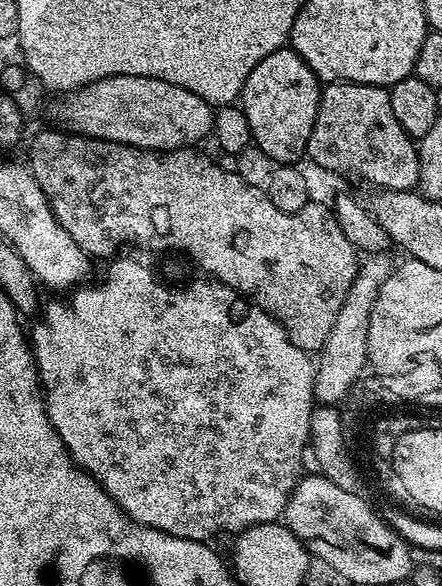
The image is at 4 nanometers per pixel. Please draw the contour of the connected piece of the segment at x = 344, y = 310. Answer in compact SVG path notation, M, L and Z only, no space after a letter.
M370 254L358 265L358 273L344 298L344 306L340 306L340 314L336 314L336 323L332 325L321 352L316 356L314 398L319 405L341 405L348 396L350 387L355 383L355 377L365 370L368 322L372 318L372 306L376 302L380 286L388 282L396 267L395 261L390 261L388 257L386 254Z

